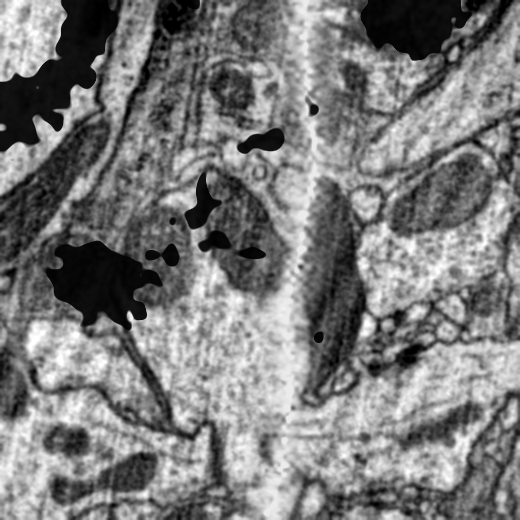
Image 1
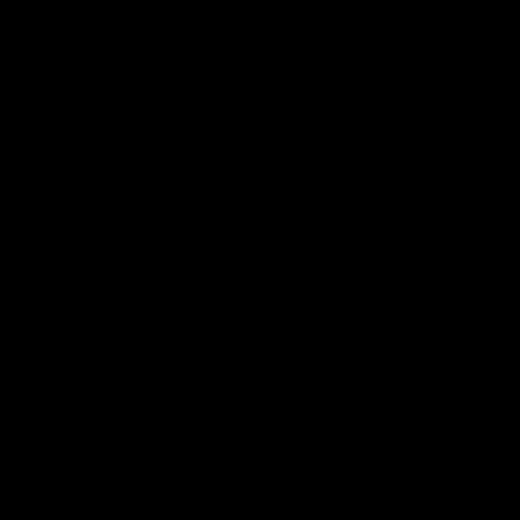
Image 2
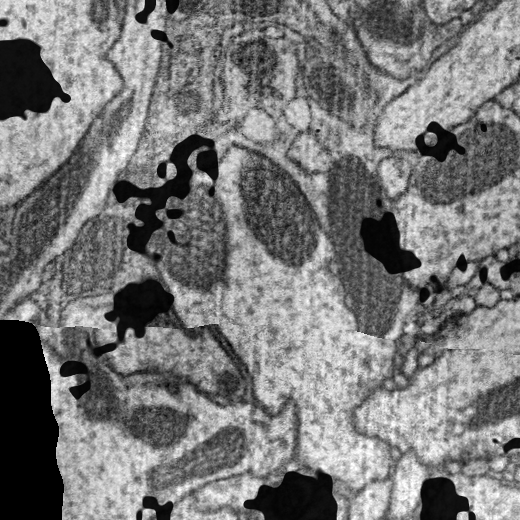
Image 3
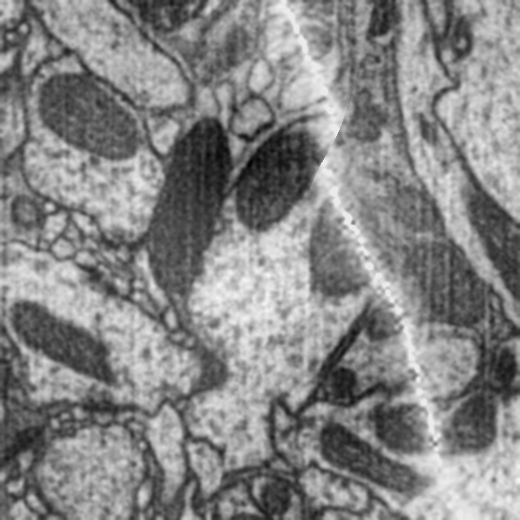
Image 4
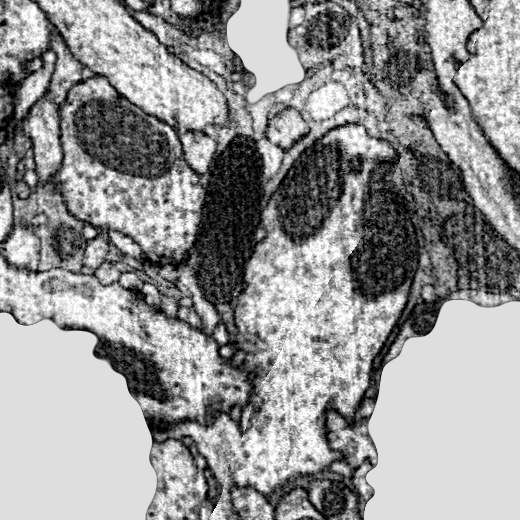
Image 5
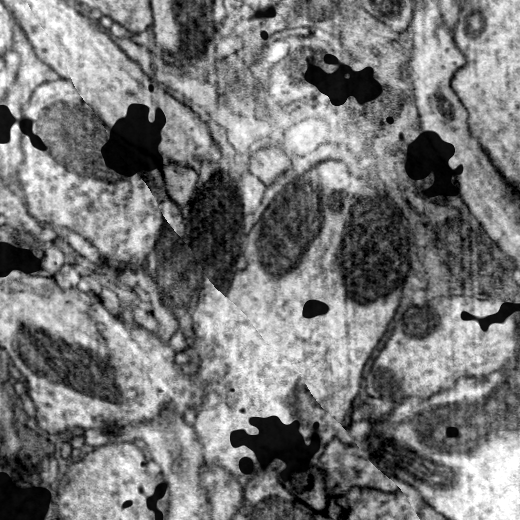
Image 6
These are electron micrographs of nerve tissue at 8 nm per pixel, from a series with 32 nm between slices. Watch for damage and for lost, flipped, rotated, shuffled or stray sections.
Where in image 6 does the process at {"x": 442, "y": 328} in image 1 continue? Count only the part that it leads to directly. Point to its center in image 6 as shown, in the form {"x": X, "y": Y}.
{"x": 66, "y": 278}

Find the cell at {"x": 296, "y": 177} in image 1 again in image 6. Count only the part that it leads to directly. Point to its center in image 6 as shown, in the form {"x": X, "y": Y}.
{"x": 269, "y": 166}

